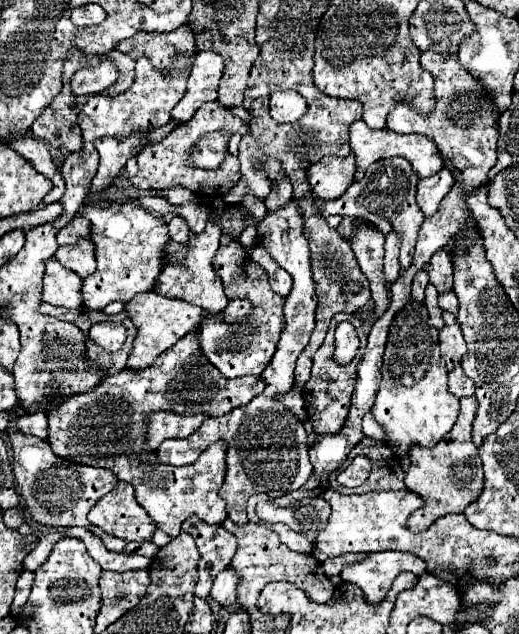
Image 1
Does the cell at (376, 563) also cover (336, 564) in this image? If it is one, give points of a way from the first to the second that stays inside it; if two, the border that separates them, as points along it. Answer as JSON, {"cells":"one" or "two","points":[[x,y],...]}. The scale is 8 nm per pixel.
{"cells":"two","points":[[340,575],[342,573],[342,570],[346,568],[347,565],[355,564],[359,561],[364,561],[369,556],[369,553]]}

